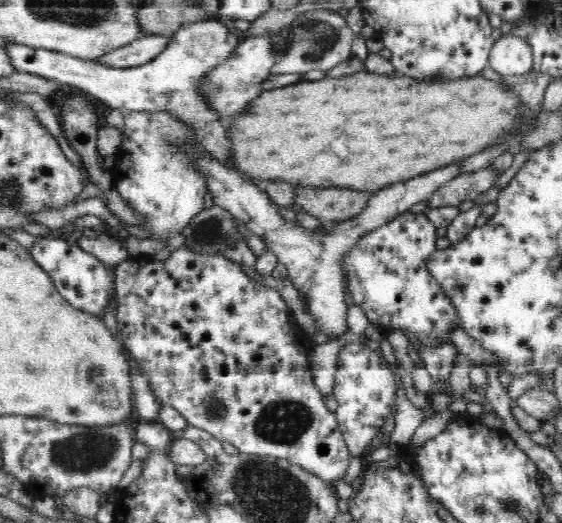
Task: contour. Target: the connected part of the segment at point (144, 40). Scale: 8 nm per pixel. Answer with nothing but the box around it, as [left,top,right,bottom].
[94,35,168,67]

